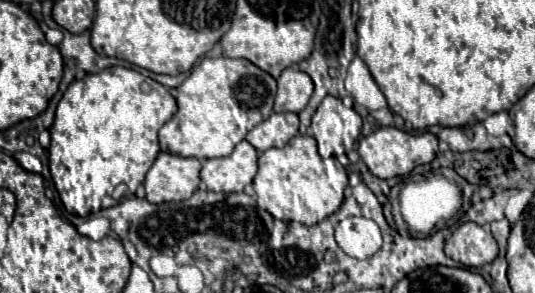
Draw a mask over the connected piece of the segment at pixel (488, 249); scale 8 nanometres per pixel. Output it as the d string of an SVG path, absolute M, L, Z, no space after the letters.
M466 222L450 235L444 252L466 267L482 267L496 259L498 245L488 229L475 222Z

